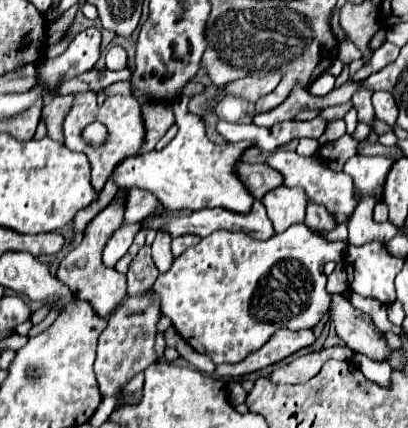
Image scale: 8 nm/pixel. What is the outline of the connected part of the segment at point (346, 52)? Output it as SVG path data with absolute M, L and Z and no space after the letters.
M350 40L341 43L338 47L338 51L338 59L345 64L350 64L355 60L362 59L362 52L360 52Z

